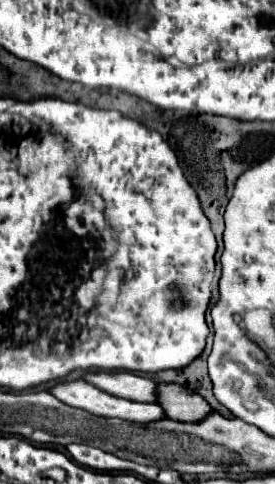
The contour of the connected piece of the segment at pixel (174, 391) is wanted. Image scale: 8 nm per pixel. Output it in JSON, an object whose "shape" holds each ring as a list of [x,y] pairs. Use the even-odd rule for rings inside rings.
{"shape":[[[157,383],[157,403],[165,411],[169,419],[177,421],[197,421],[205,411],[211,411],[207,401],[193,393],[191,389],[183,385],[173,385],[173,383]]]}

